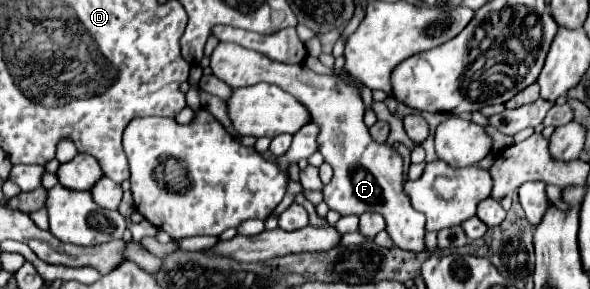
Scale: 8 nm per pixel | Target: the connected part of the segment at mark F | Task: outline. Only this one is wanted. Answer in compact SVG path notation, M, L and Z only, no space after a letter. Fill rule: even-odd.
M218 43L210 57L210 69L220 81L234 89L266 81L294 95L302 105L306 105L306 109L310 109L312 121L320 125L318 151L334 169L332 181L322 191L328 207L340 215L362 215L364 211L380 213L386 219L388 233L396 247L406 251L426 249L426 217L424 213L410 207L410 201L402 191L402 157L392 151L390 145L372 141L368 127L362 121L364 103L360 89L364 89L364 85L358 79L350 77L346 69L334 69L334 73L328 75L316 75L306 65L276 63L258 51L250 51L234 43ZM342 75L348 75L350 81L342 79Z

